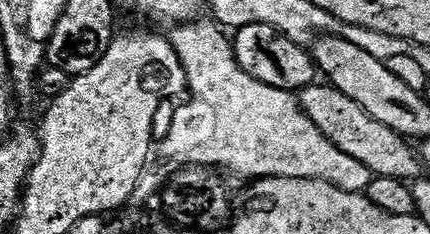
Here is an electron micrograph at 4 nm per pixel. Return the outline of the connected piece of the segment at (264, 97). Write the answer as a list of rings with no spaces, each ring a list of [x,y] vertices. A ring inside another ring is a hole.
[[[199,18],[189,24],[171,27],[168,39],[180,58],[180,66],[184,66],[190,96],[187,104],[175,110],[170,120],[170,133],[162,140],[162,160],[170,170],[188,164],[205,164],[207,168],[235,172],[238,176],[249,178],[312,178],[328,182],[340,190],[365,193],[375,178],[368,166],[364,166],[364,162],[356,162],[356,158],[344,154],[340,146],[328,142],[328,138],[320,134],[316,122],[308,118],[301,99],[295,93],[276,90],[276,86],[264,86],[264,82],[256,82],[256,78],[244,74],[234,56],[233,43],[213,19]]]

